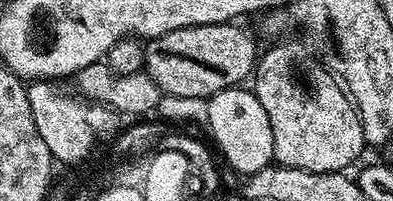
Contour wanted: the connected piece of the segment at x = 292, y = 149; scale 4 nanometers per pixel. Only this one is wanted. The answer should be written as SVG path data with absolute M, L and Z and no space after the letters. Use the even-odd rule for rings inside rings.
M282 40L263 51L252 73L252 91L260 98L260 106L272 122L274 160L285 168L299 168L309 172L342 172L367 147L362 133L362 120L339 77L325 63L310 56L311 49L298 40Z

